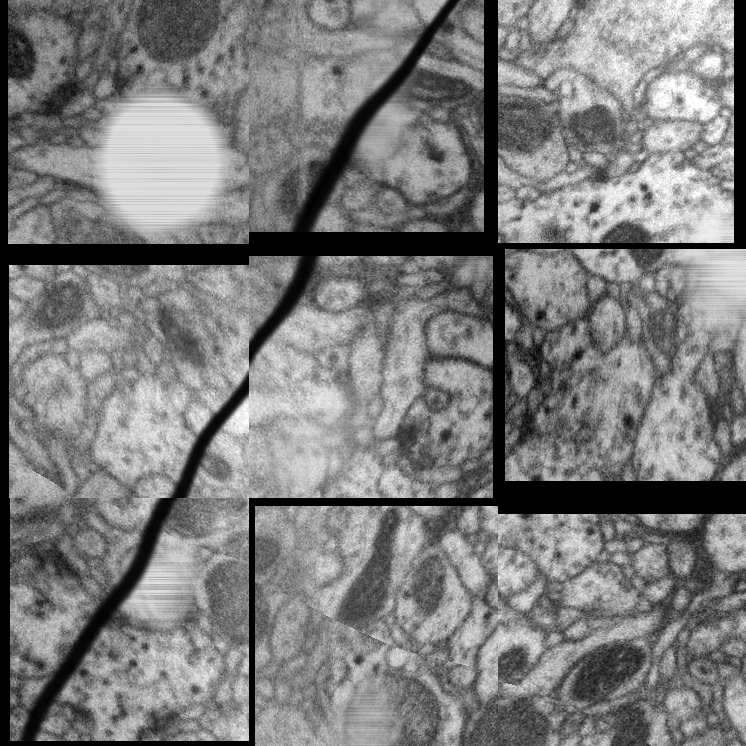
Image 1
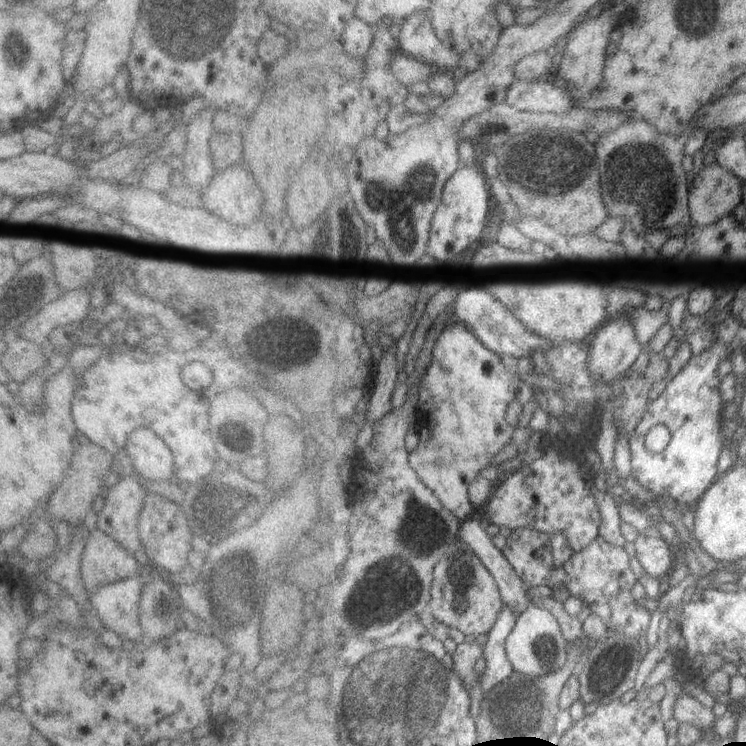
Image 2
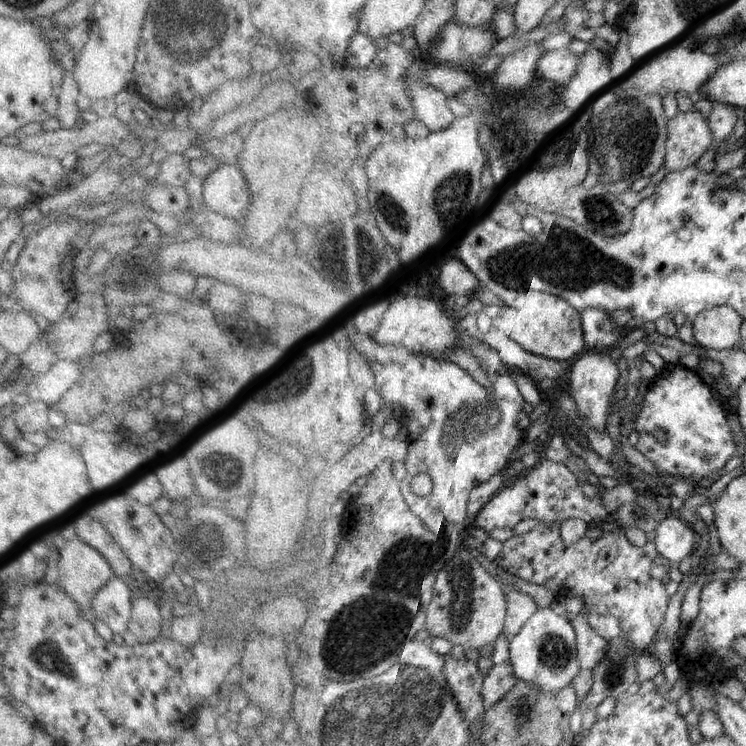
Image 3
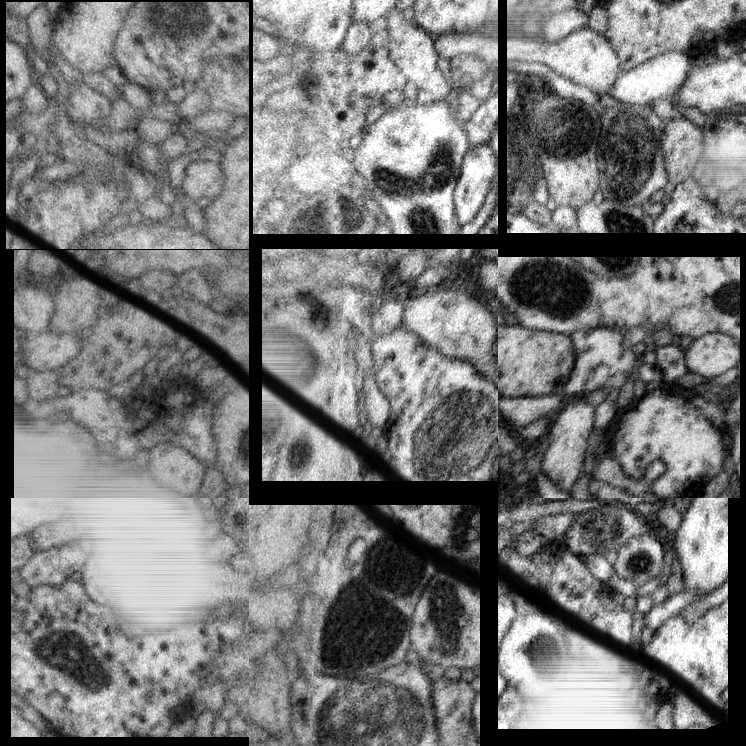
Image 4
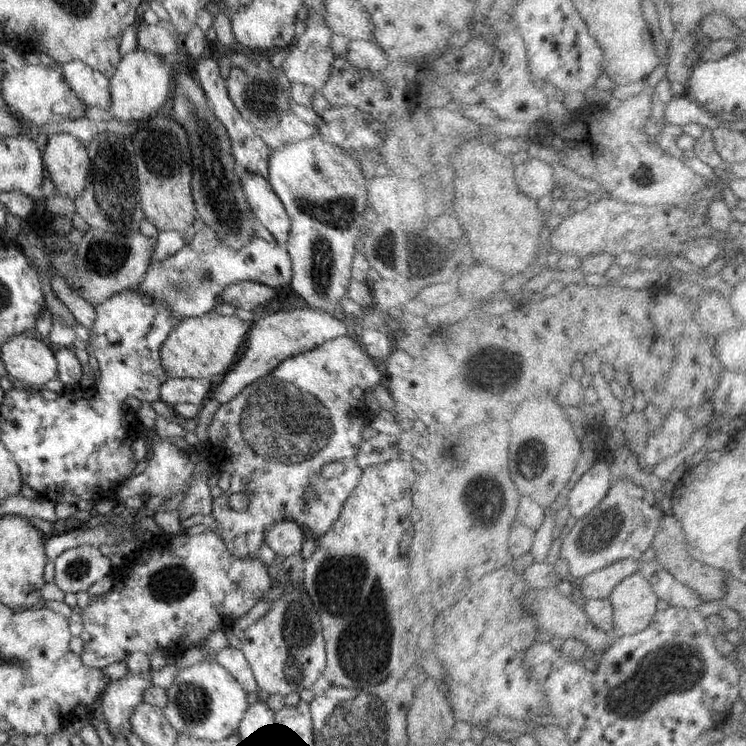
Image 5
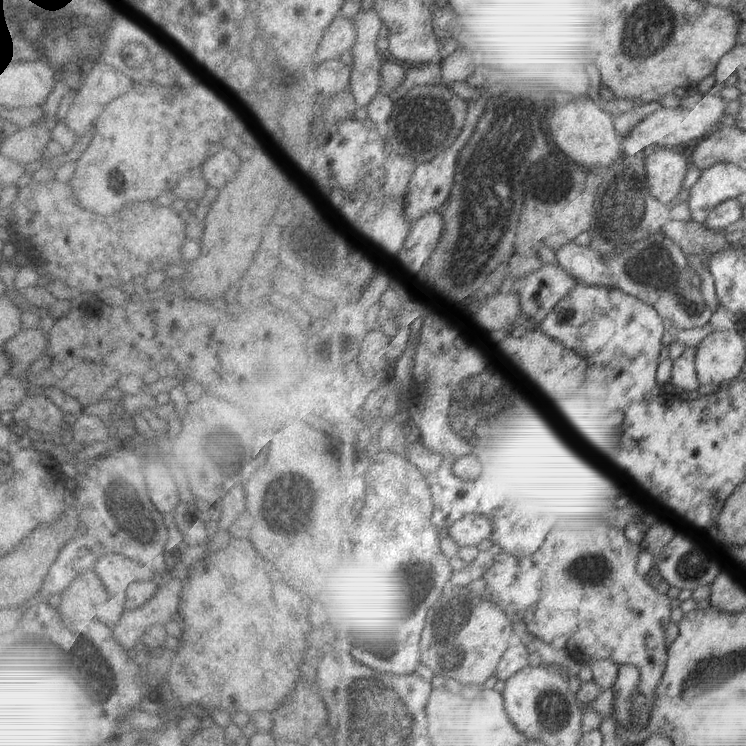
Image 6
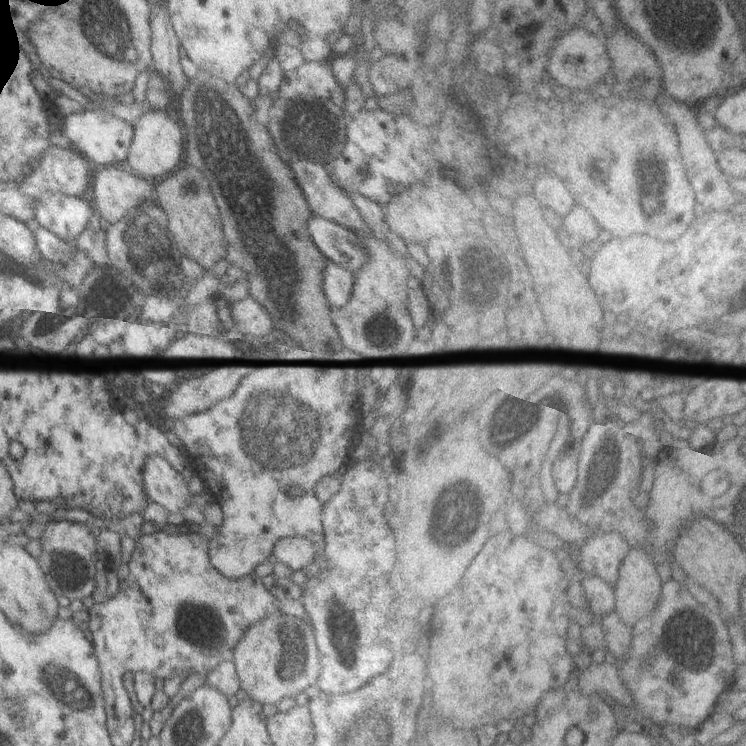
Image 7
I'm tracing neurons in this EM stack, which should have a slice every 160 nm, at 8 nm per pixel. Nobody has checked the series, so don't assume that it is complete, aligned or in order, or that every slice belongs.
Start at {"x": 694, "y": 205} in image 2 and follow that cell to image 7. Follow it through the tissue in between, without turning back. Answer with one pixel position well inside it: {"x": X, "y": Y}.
{"x": 115, "y": 191}

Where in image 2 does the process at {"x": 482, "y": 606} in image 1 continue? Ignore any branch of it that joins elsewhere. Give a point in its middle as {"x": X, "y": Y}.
{"x": 499, "y": 668}

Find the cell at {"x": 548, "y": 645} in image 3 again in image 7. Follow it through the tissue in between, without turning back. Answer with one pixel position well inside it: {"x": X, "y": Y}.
{"x": 193, "y": 730}

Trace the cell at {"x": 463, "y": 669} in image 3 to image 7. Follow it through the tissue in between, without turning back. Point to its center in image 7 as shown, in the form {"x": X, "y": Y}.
{"x": 290, "y": 733}

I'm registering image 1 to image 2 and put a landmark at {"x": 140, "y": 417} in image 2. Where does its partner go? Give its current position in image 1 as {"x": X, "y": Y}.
{"x": 154, "y": 461}

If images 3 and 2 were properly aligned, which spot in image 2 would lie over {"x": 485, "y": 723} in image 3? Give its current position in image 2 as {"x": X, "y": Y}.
{"x": 478, "y": 722}

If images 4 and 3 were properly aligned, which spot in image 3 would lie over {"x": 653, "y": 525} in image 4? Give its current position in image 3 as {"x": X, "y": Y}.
{"x": 686, "y": 518}

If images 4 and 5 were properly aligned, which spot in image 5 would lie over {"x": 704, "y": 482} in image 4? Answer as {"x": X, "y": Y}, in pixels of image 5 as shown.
{"x": 42, "y": 483}

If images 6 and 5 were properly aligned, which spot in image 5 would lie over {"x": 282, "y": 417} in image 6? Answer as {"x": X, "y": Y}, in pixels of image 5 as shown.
{"x": 477, "y": 412}

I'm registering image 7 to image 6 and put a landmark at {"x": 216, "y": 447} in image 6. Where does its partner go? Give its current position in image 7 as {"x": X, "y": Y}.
{"x": 520, "y": 421}

